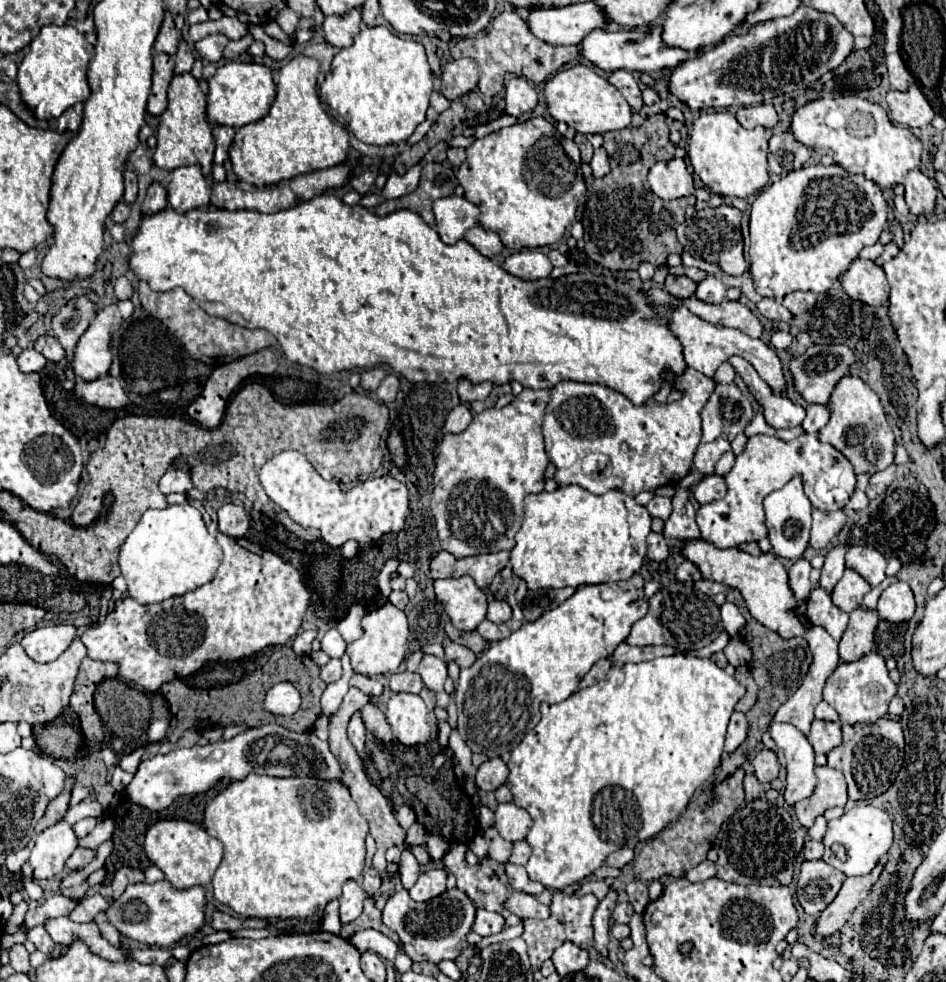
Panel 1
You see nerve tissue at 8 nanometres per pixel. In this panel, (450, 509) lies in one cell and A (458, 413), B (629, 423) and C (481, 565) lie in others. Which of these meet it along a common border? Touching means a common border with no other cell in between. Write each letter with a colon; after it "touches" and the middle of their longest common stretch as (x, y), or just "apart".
A: touches (464, 429)
B: touches (541, 428)
C: touches (483, 553)

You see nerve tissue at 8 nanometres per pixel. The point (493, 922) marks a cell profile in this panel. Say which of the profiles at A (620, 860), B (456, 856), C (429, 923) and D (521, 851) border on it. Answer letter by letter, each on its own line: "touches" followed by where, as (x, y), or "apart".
A: apart
B: touches (489, 910)
C: touches (474, 918)
D: apart

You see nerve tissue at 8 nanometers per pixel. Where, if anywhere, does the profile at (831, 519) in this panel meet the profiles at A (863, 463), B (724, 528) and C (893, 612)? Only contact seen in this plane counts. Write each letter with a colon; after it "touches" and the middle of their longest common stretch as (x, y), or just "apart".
A: apart
B: touches (827, 510)
C: apart

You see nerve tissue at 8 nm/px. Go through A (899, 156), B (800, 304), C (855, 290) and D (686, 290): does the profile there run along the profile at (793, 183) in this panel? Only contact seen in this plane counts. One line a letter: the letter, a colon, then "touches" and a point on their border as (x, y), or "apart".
A: touches (864, 176)
B: touches (799, 290)
C: touches (847, 268)
D: apart

